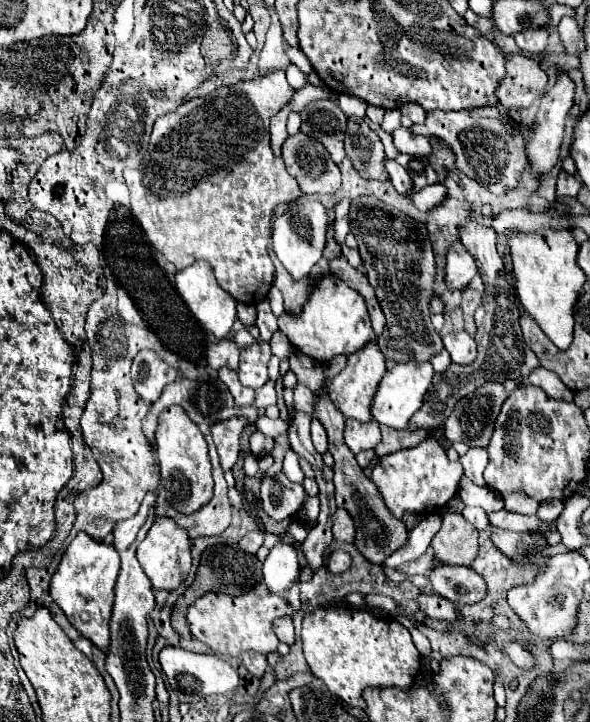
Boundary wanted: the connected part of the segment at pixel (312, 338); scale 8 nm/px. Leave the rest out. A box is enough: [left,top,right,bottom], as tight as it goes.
[277,272,375,362]

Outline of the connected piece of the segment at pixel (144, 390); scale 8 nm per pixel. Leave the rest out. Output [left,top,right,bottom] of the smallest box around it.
[131,350,179,402]

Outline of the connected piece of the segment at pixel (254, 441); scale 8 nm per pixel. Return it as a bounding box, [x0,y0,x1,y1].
[249,432,273,456]

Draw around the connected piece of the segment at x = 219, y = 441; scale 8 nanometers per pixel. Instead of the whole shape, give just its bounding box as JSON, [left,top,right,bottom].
[211,418,245,470]

